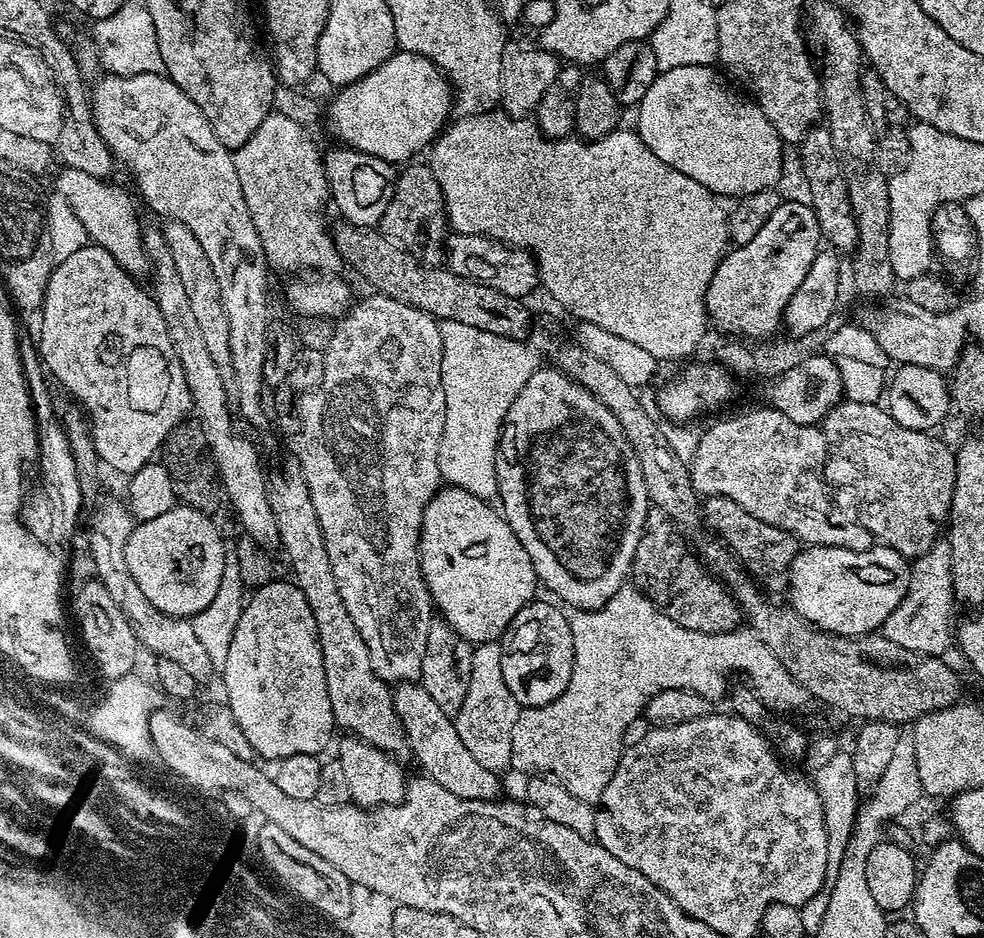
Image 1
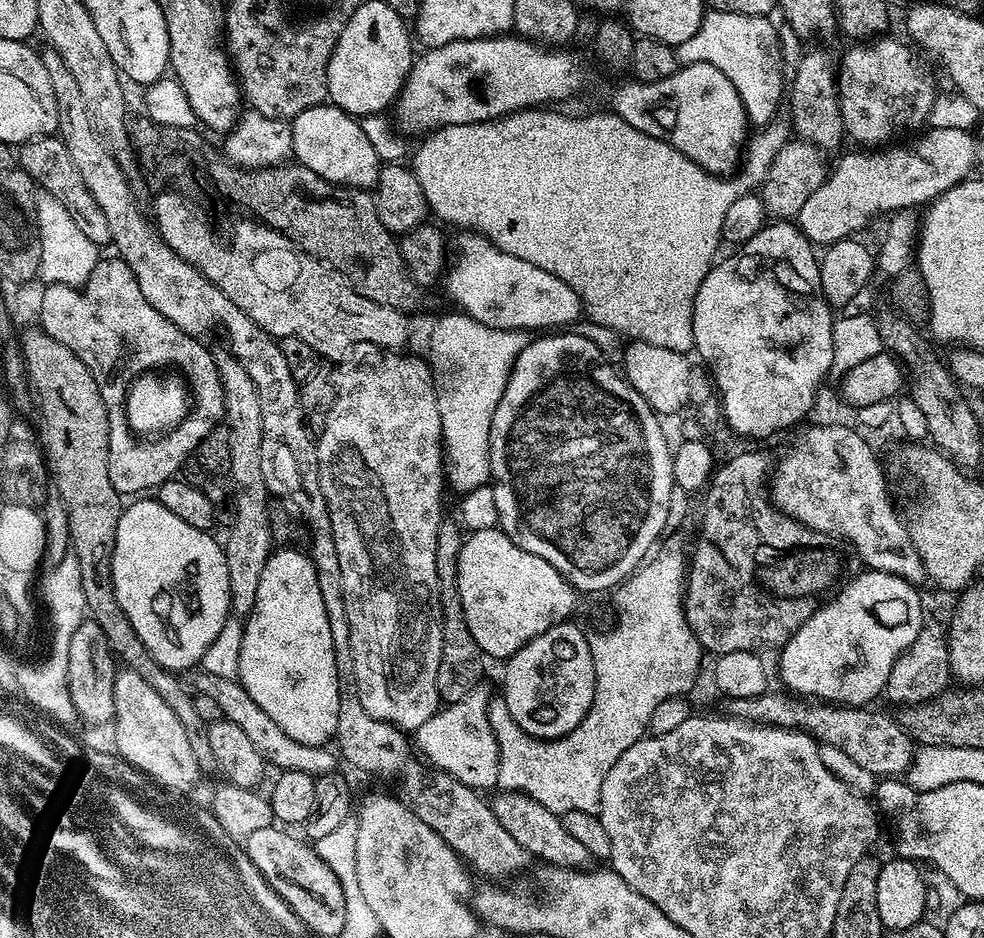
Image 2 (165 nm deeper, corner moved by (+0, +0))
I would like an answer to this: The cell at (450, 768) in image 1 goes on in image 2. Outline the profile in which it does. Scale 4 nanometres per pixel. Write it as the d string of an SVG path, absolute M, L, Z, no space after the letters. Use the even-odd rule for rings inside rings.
M497 791L496 797L491 797L490 803L492 812L502 822L503 828L528 852L529 857L540 859L547 865L557 868L578 868L587 869L593 863L593 856L590 850L586 850L581 842L578 842L573 835L566 832L561 817L557 813L546 810L534 798L530 798L525 792Z

